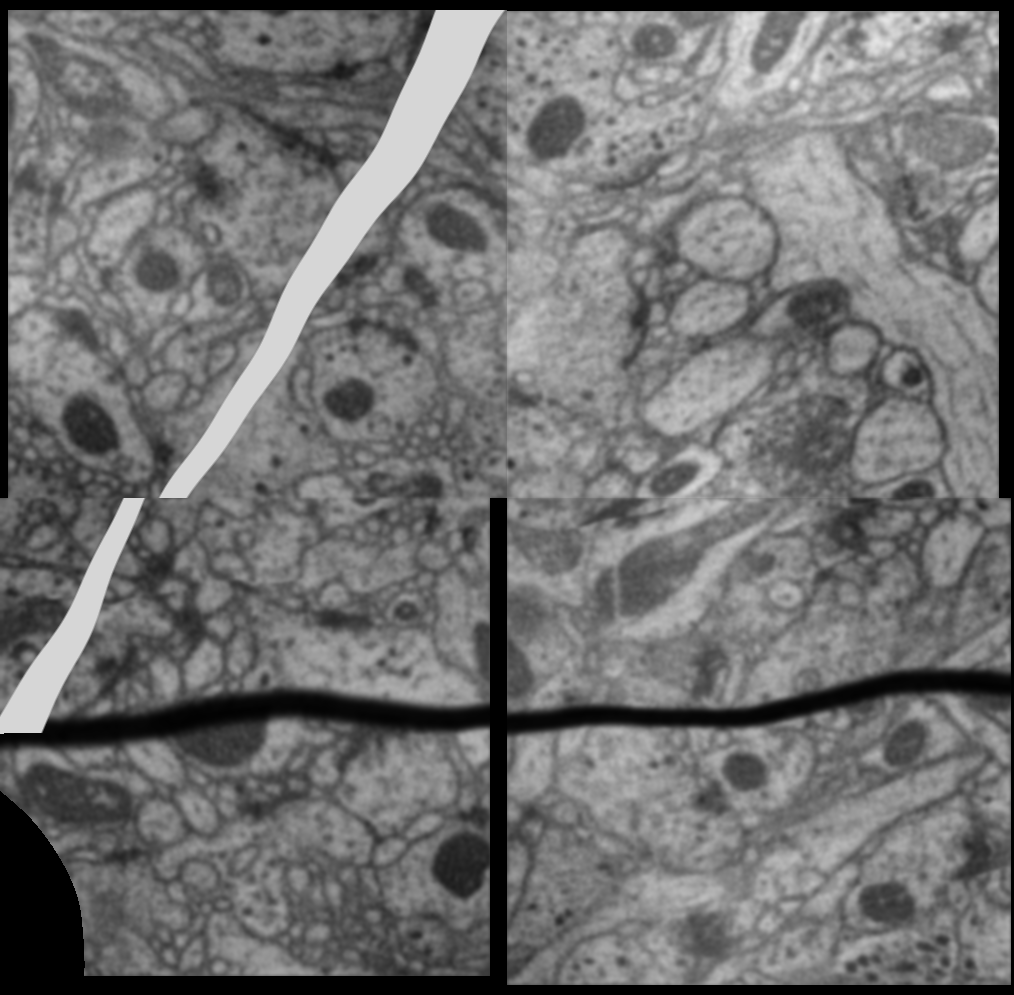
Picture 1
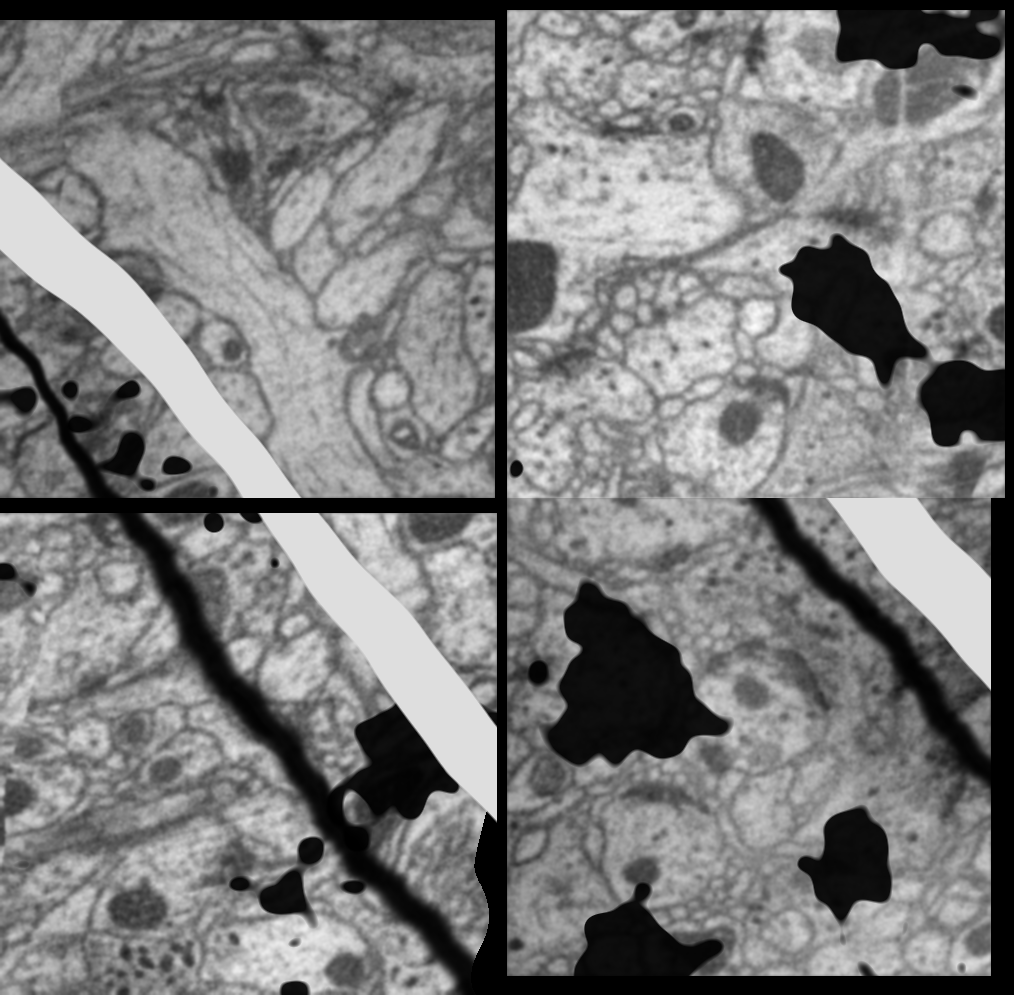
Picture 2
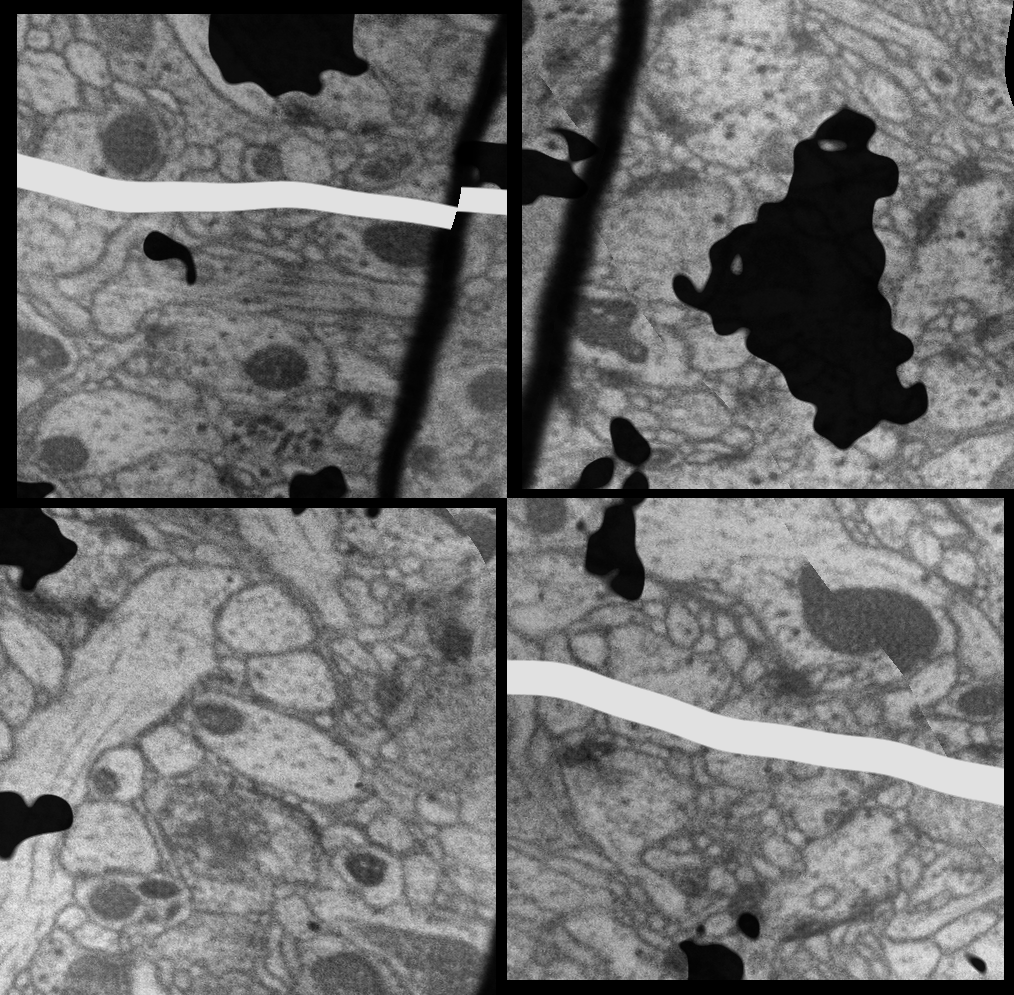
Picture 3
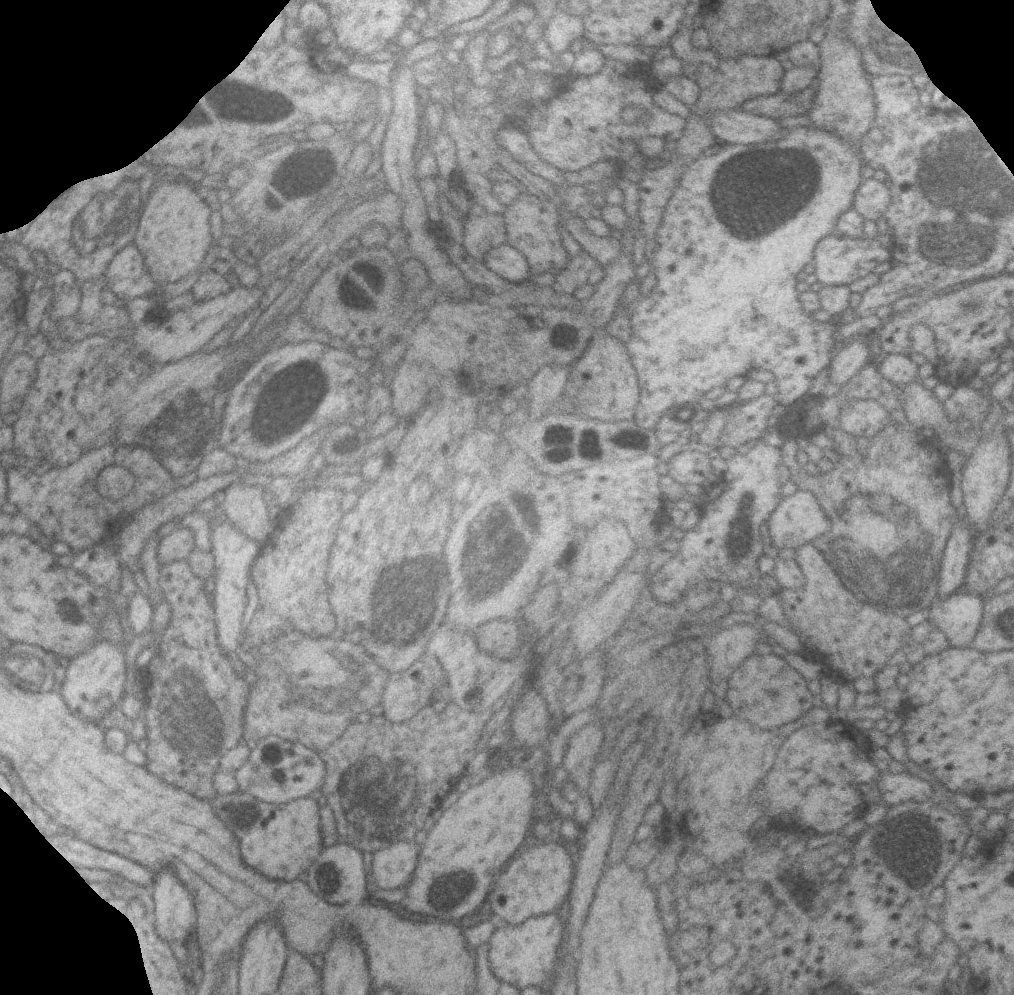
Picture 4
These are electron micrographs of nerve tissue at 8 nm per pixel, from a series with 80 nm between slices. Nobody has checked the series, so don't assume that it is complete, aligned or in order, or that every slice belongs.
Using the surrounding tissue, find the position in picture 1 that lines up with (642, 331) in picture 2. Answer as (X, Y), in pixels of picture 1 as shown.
(361, 764)

